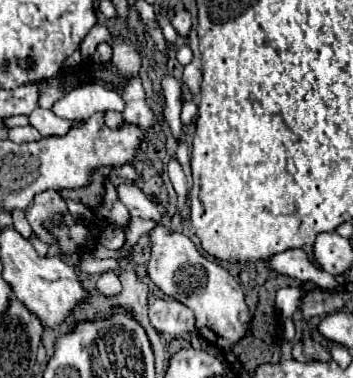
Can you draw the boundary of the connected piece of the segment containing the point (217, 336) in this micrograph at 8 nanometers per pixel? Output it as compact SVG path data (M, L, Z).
M121 183L119 199L129 209L131 217L155 221L155 229L149 231L153 249L151 249L147 273L149 273L151 281L165 295L169 295L171 299L183 303L185 307L189 307L193 311L195 327L205 341L217 345L219 349L229 349L235 343L239 343L251 323L251 311L245 303L243 289L237 283L237 279L225 267L221 267L219 263L205 257L187 235L183 235L179 231L169 231L167 227L163 227L161 209L157 205L153 205L137 185Z

